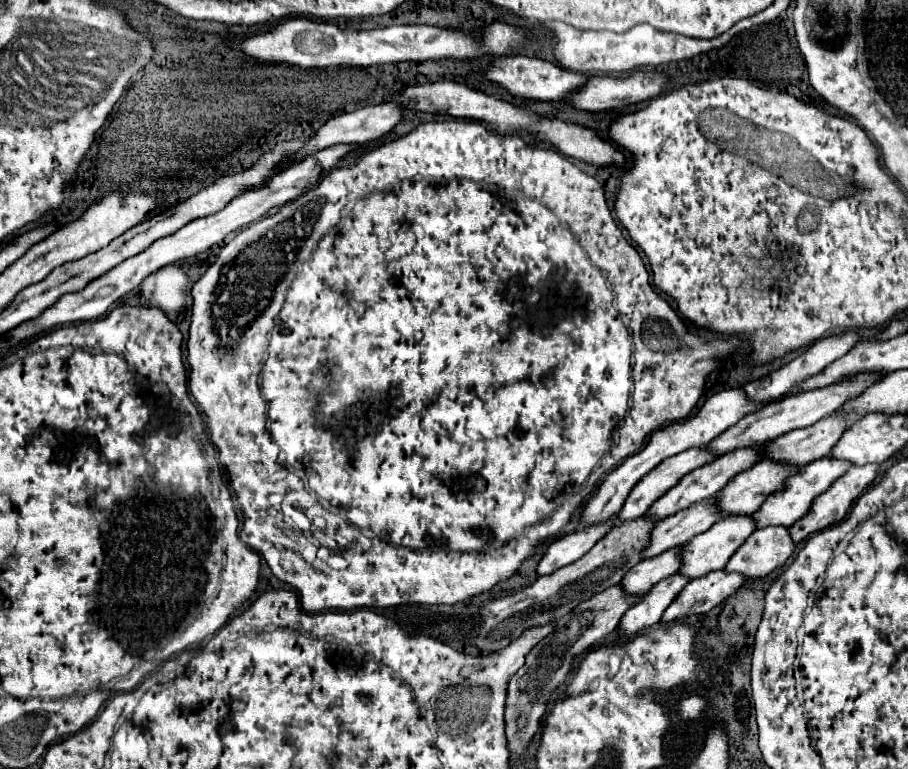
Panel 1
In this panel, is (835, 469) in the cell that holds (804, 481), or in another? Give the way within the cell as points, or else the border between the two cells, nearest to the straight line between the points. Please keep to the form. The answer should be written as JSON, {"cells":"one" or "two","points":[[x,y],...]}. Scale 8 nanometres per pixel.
{"cells":"one","points":[[809,490]]}

